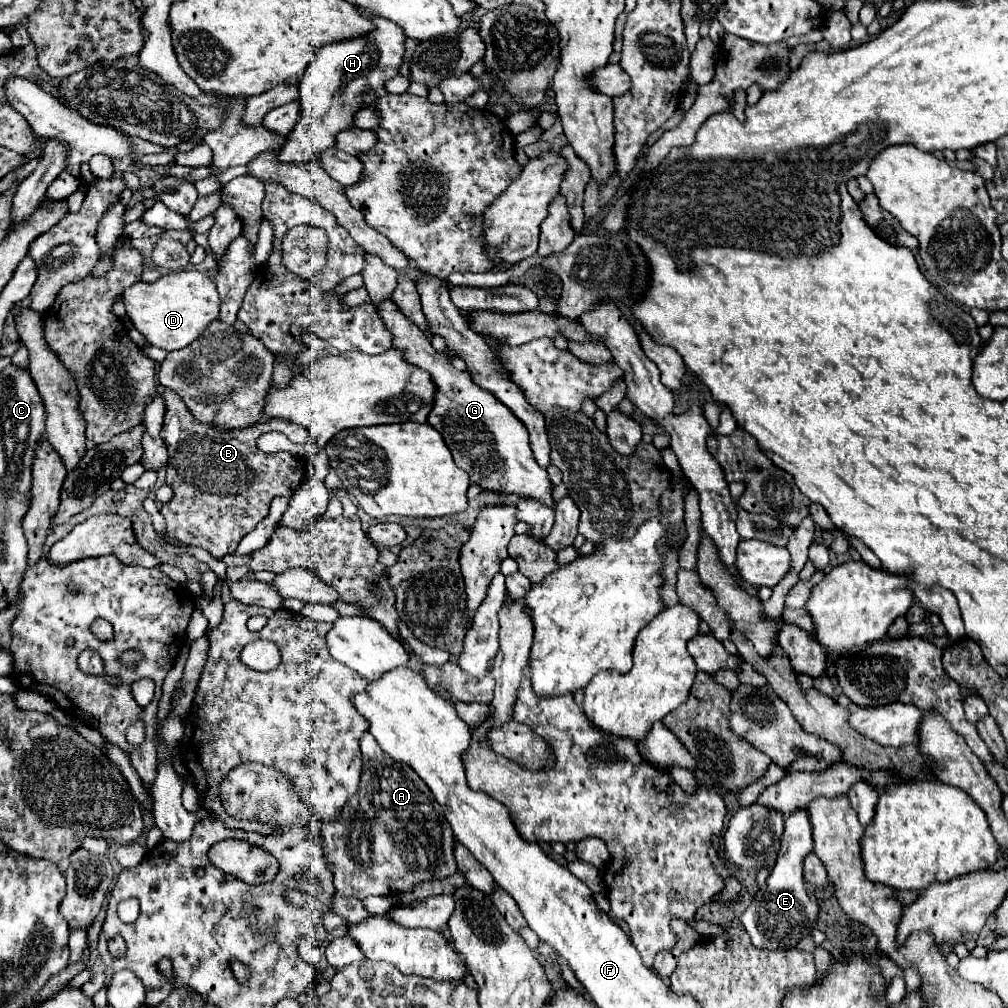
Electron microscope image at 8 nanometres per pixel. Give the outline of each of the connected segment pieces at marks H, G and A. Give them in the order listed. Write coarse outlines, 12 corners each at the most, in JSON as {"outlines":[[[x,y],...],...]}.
{"outlines":[[[406,34],[318,48],[300,82],[300,120],[278,160],[316,160],[354,126],[362,94],[398,76]],[[390,298],[392,348],[430,372],[428,424],[484,490],[552,506],[510,410],[436,352]],[[366,732],[358,792],[322,826],[338,896],[456,868],[430,788]]]}

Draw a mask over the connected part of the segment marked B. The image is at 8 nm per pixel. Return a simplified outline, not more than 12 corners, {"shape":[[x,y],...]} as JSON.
{"shape":[[176,392],[162,440],[172,500],[166,536],[214,558],[290,498],[312,468],[262,452],[282,420],[218,430],[194,420]]}

